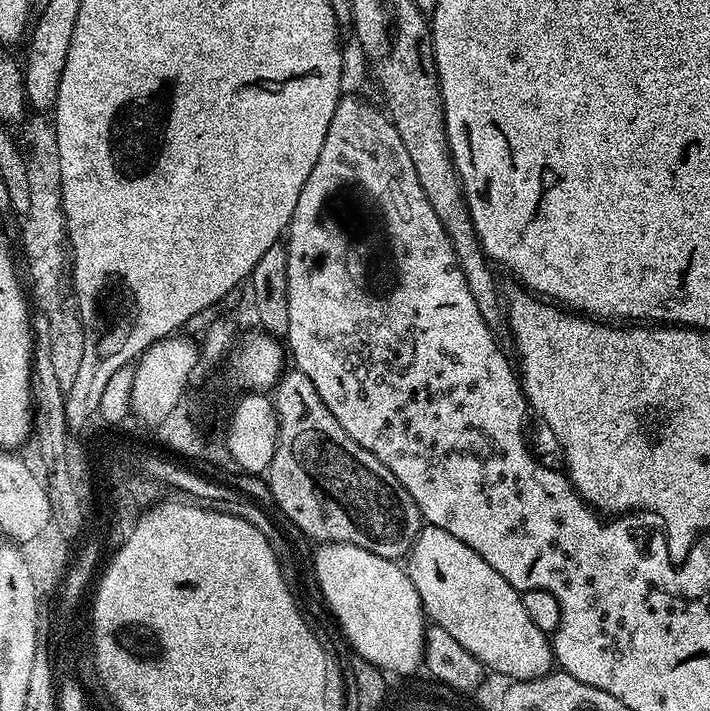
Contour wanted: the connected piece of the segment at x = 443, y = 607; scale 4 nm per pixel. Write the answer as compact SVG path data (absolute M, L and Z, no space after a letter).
M421 527L406 557L406 571L410 582L414 582L414 590L418 590L425 617L442 626L489 673L509 676L507 679L515 682L533 680L553 671L549 637L530 622L520 593L466 542L441 528Z

